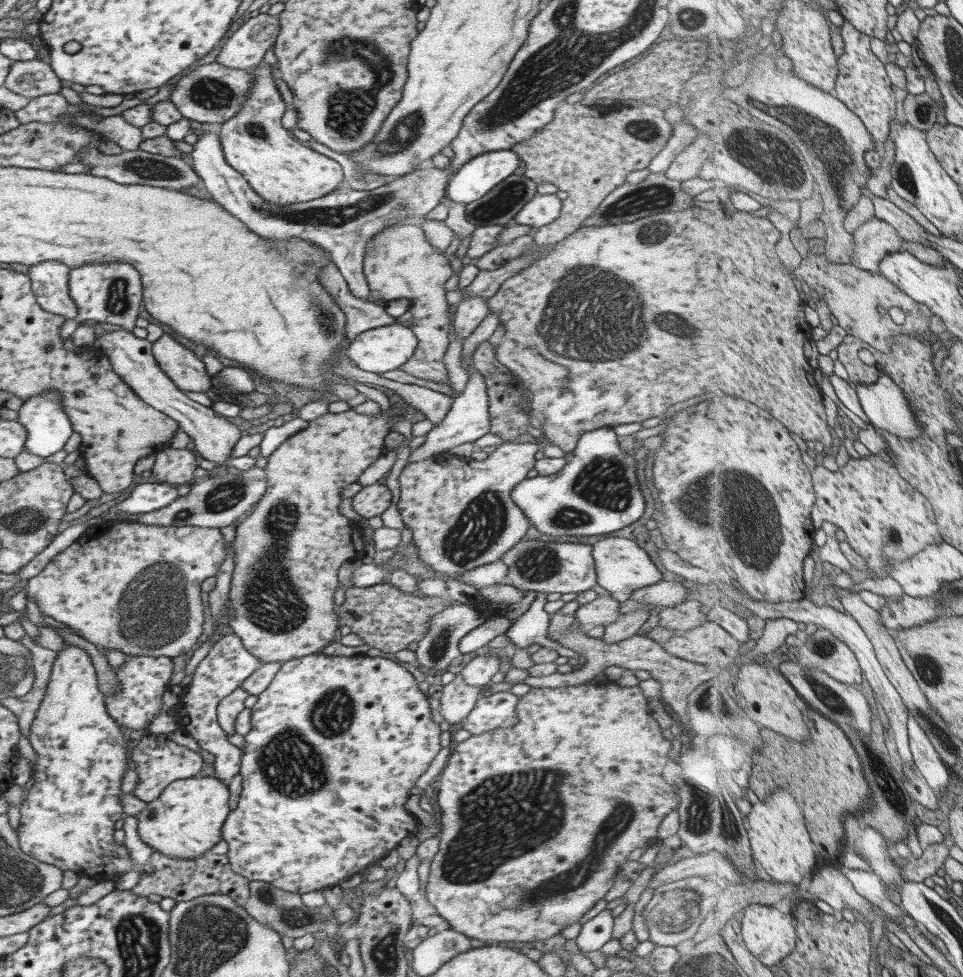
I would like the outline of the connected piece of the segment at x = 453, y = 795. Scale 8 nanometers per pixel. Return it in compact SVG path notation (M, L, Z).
M607 682L557 688L531 687L518 698L514 711L518 721L513 726L470 735L469 738L451 746L447 764L439 773L439 791L435 800L441 811L440 828L437 830L438 851L430 859L425 894L434 906L436 914L446 920L451 929L467 938L476 938L485 944L513 941L537 945L540 941L561 932L566 926L575 924L587 910L591 910L599 900L604 899L607 891L613 886L616 872L627 861L629 853L635 848L644 848L655 843L655 831L659 823L663 816L676 808L678 802L674 788L664 783L661 778L662 769L668 762L667 751L671 750L671 742L661 735L661 729L651 716L646 697L638 685L621 687L615 682Z

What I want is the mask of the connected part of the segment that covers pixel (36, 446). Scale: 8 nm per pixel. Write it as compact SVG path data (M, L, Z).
M48 388L44 392L37 392L31 399L27 399L18 410L16 420L19 424L23 425L26 432L24 450L32 455L45 458L46 456L55 454L55 452L61 451L63 444L67 442L67 438L73 432L67 414L63 413L63 409L61 409L59 398L61 397L58 396L56 390Z

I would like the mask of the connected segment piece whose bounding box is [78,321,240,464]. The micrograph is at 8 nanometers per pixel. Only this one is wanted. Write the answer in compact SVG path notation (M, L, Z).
M92 321L80 322L78 325L92 326L93 336L95 336L93 347L110 360L113 372L127 384L139 400L151 408L155 408L167 418L175 420L179 430L193 440L194 450L203 460L225 464L225 460L231 456L233 445L240 437L239 430L231 422L227 422L225 417L215 415L211 408L201 406L185 397L183 392L156 365L151 354L151 344L146 339L135 338L131 333L122 329L101 334L98 323L92 324Z

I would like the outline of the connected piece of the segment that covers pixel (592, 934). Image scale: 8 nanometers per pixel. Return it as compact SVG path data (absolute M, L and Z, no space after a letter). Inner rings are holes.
M603 909L582 925L575 938L575 944L581 952L593 952L597 944L609 940L610 933L610 910Z

